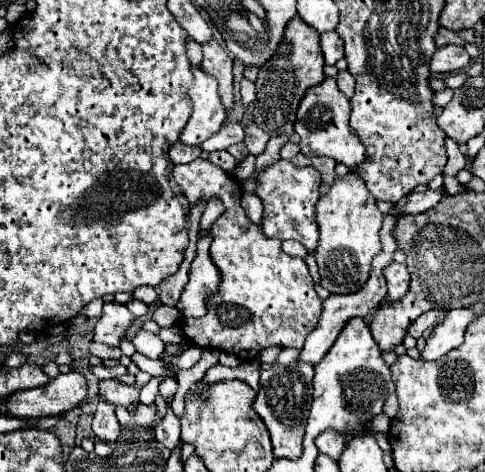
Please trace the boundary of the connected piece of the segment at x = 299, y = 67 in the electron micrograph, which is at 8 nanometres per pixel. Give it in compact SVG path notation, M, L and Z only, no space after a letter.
M294 17L286 29L284 37L276 49L276 53L260 67L258 79L256 79L256 99L252 109L254 123L264 129L270 135L268 147L262 155L256 157L256 171L262 171L264 167L270 167L280 159L280 149L284 143L290 141L294 133L294 121L298 105L306 93L306 89L314 87L316 83L324 81L324 57L320 49L320 35L316 29L308 27L300 17Z

